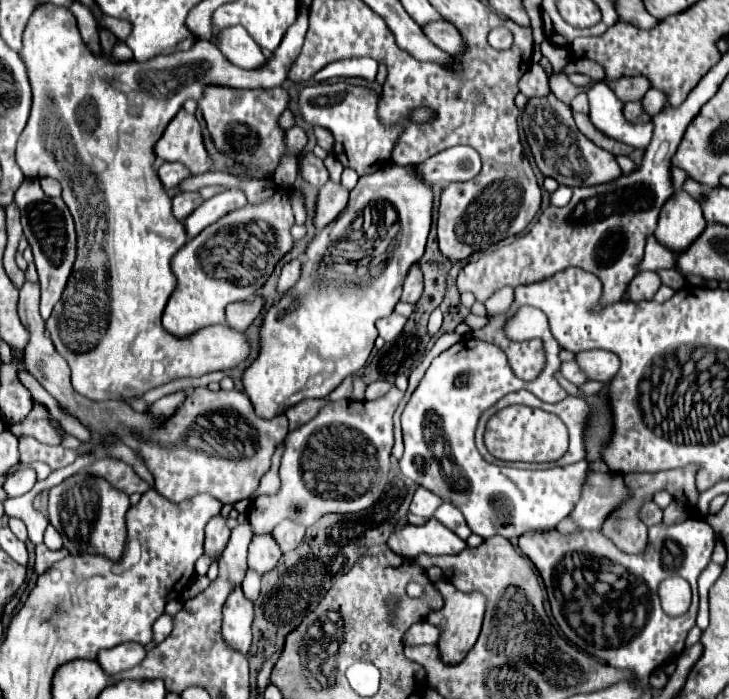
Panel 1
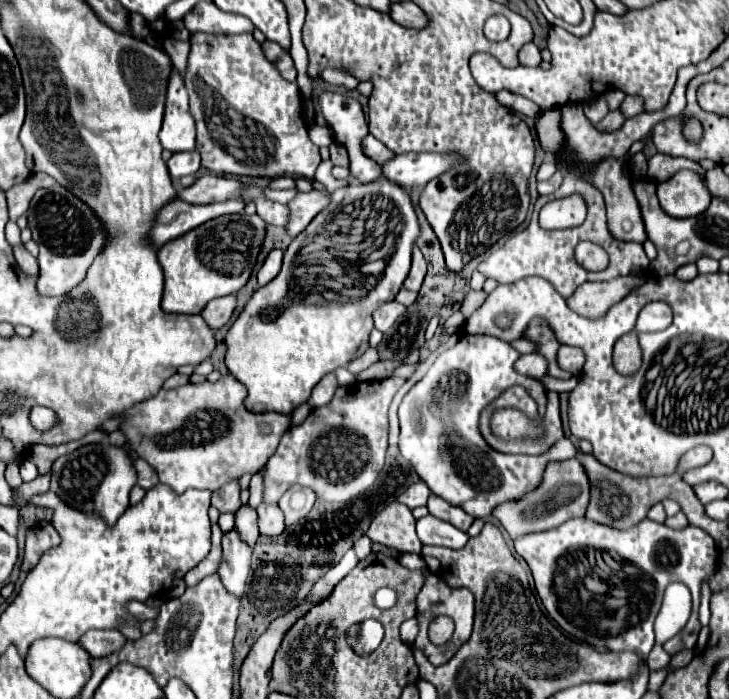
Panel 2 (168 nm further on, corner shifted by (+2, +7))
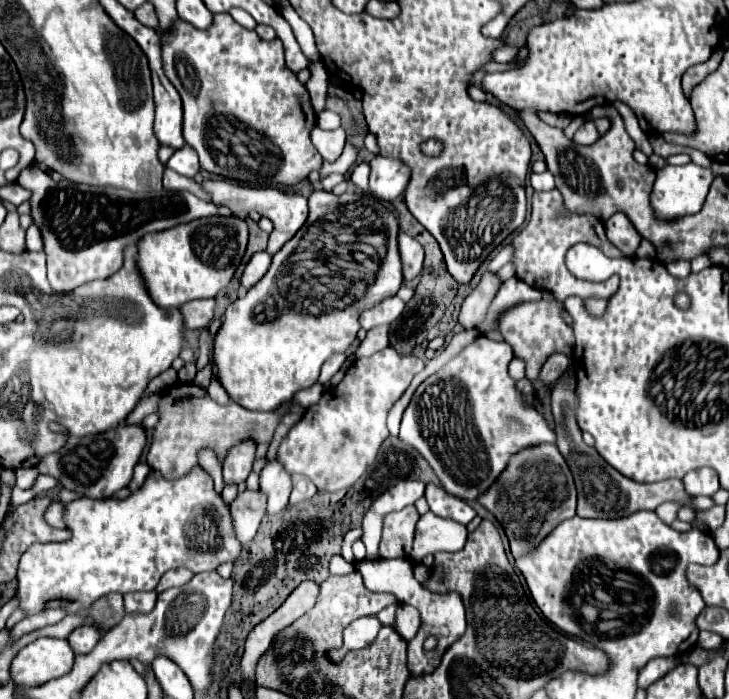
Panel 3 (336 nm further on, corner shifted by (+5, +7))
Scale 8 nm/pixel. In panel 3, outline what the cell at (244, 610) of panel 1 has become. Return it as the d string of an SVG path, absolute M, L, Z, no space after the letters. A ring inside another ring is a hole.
M244 490L232 502L230 516L232 516L234 536L238 538L238 542L242 546L248 544L254 538L260 520L264 518L264 512L262 512L262 496L258 496L258 492Z

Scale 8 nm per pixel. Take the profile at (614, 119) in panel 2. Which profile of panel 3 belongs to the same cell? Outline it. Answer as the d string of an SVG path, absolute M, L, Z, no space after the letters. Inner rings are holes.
M586 120L584 126L574 134L574 140L576 140L578 144L594 144L598 138L600 138L600 134L598 134L598 130L596 130L594 120Z

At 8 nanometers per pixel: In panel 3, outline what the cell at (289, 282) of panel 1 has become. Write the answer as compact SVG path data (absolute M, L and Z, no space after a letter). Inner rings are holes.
M256 252L252 256L252 260L248 262L244 274L242 274L242 288L250 290L256 282L260 282L260 278L264 278L264 274L268 272L272 262L272 254L268 252Z

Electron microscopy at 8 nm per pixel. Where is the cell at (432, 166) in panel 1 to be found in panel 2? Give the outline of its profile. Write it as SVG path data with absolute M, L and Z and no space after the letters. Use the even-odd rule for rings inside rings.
M403 152L395 154L391 160L383 164L383 174L389 182L411 190L411 188L423 188L429 180L439 176L443 170L451 168L459 158L455 154L417 154L417 152Z

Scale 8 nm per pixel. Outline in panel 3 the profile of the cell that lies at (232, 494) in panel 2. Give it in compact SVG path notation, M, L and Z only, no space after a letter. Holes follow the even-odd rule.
M238 444L238 448L234 448L234 452L230 452L230 456L226 456L226 464L224 464L224 484L242 484L246 482L252 464L254 464L254 452L256 452L256 444Z

